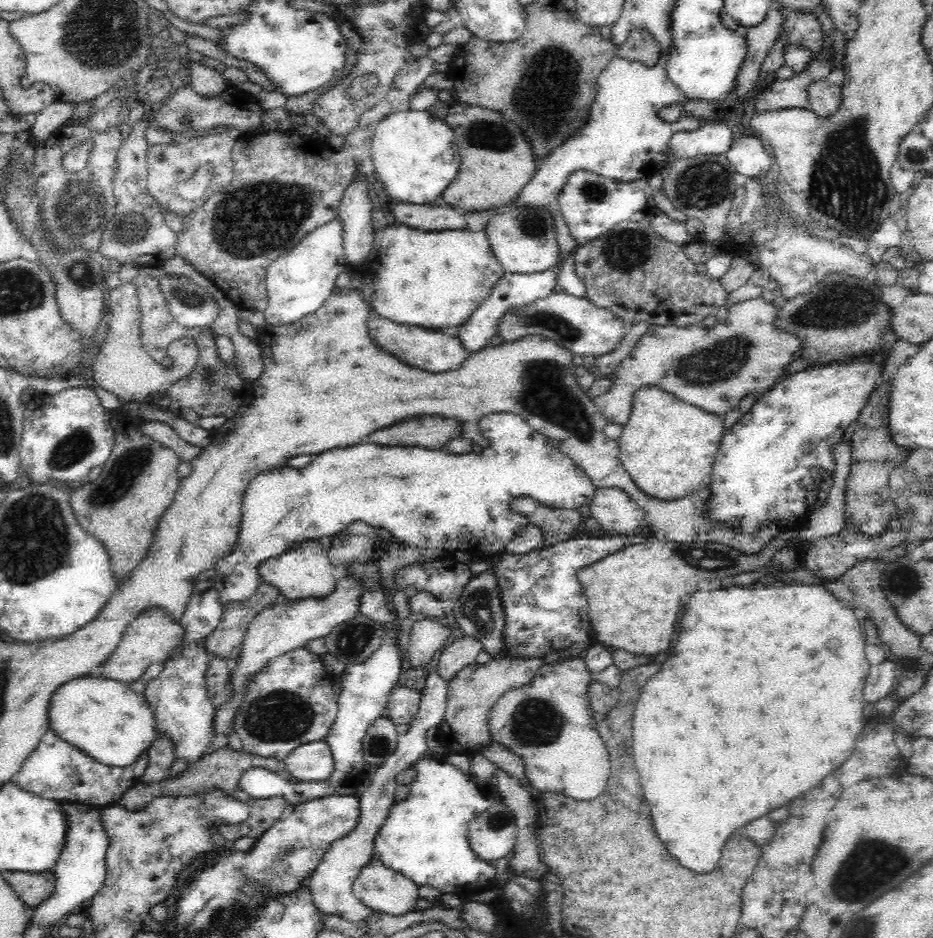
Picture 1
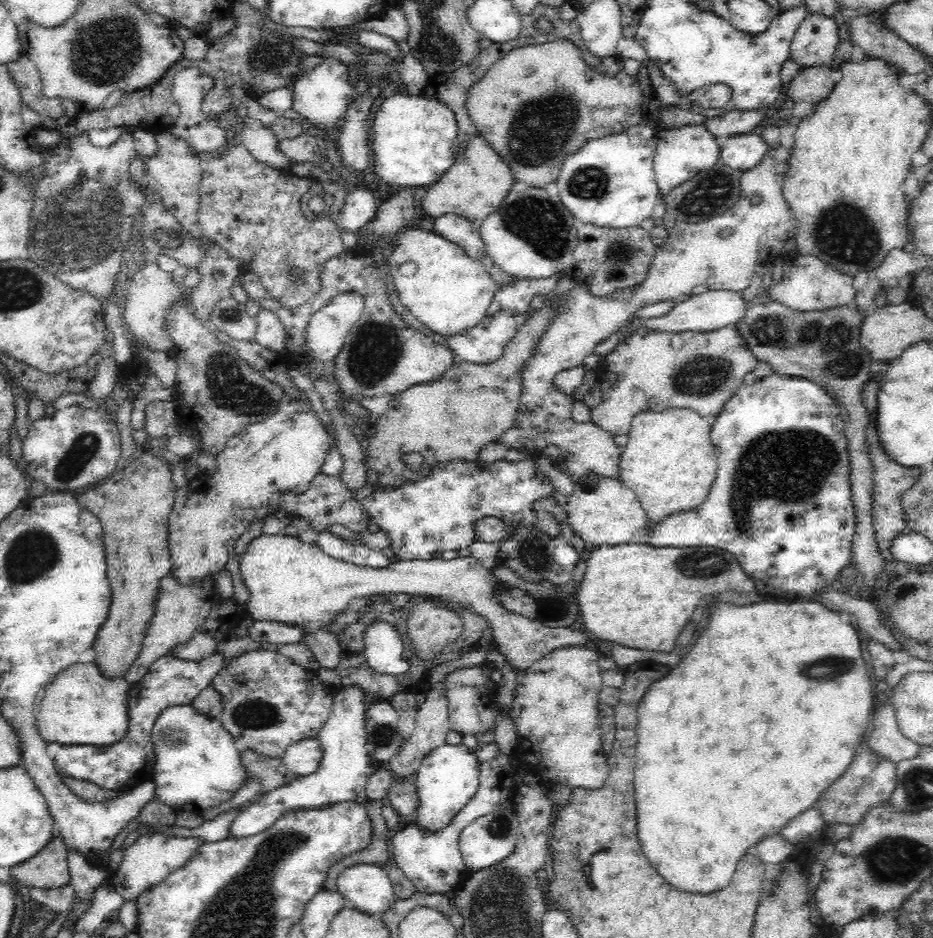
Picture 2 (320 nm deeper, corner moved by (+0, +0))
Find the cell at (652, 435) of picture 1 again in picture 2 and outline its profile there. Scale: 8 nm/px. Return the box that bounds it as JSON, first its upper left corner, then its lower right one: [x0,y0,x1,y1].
[619,408,717,523]

